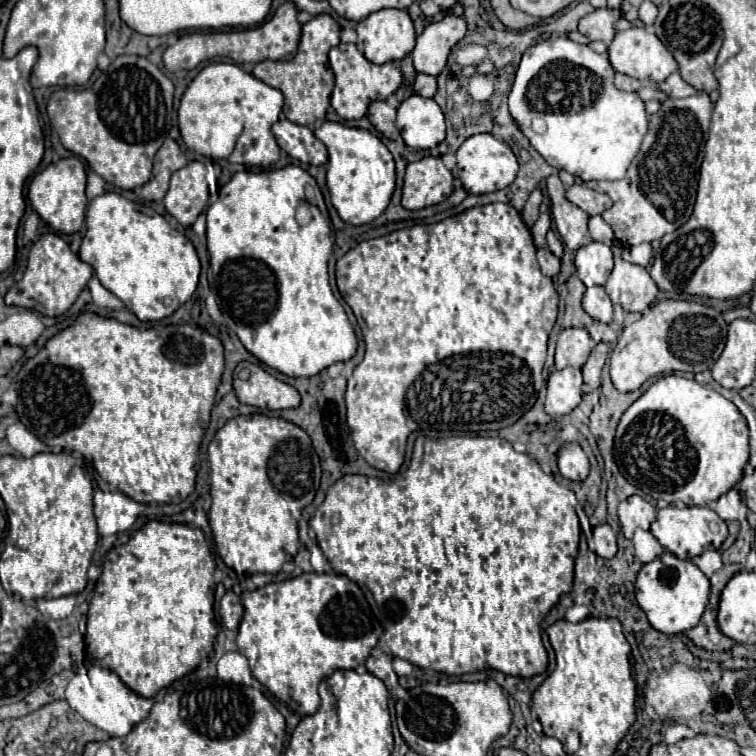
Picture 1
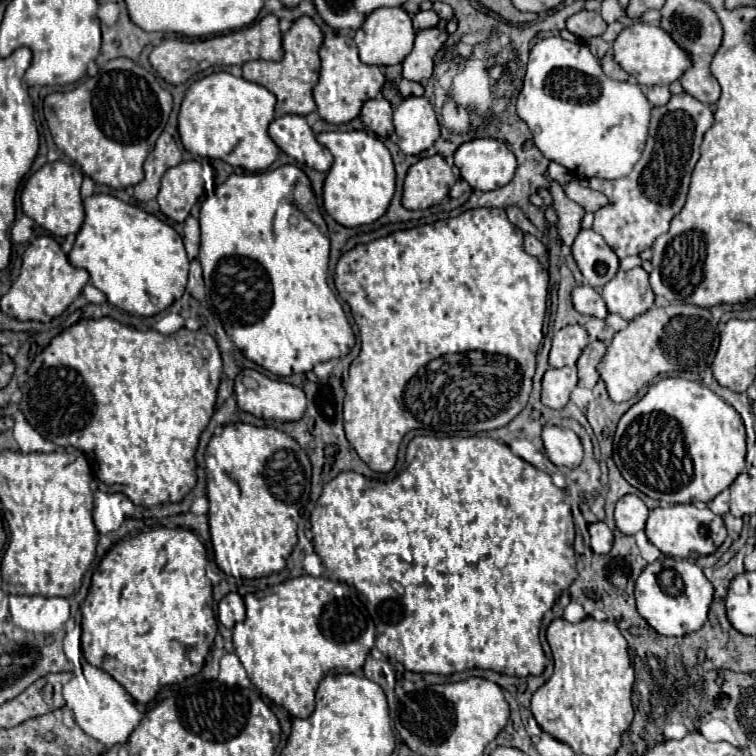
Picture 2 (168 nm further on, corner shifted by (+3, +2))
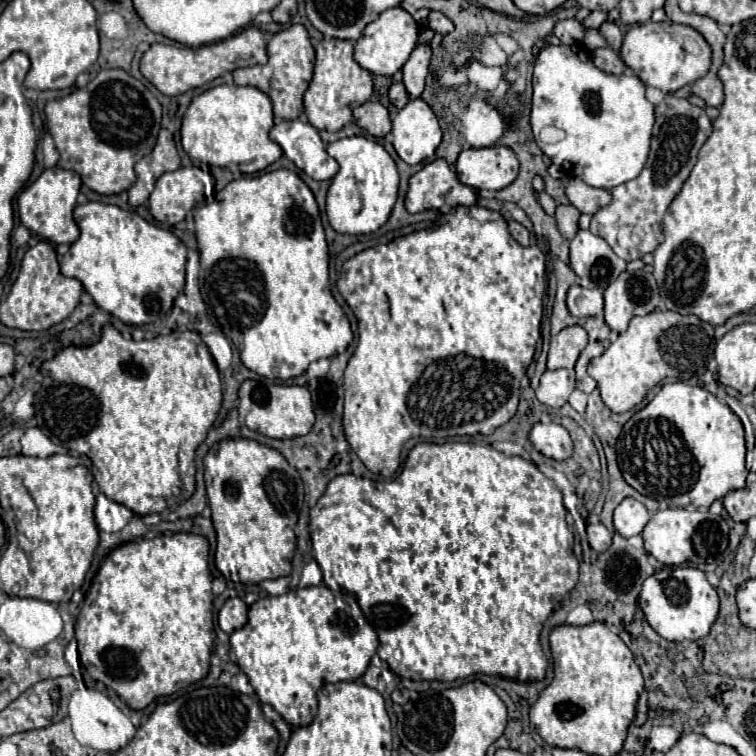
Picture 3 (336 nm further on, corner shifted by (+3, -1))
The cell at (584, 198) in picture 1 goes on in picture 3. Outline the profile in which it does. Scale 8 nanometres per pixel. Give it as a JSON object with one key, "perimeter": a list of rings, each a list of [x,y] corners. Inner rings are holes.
{"perimeter":[[[577,177],[567,183],[565,195],[569,197],[571,205],[575,205],[581,213],[587,215],[597,213],[601,207],[611,203],[611,195],[605,189],[595,189]]]}

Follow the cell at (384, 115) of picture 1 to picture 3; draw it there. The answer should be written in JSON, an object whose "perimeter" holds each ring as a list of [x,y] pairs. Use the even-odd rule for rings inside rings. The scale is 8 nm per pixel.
{"perimeter":[[[367,101],[353,111],[355,123],[373,137],[385,137],[391,131],[389,111],[379,101]]]}

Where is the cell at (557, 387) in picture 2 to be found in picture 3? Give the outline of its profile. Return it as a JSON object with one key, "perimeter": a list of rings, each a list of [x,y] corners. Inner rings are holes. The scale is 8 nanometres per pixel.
{"perimeter":[[[569,369],[545,371],[537,387],[537,399],[547,407],[563,407],[575,389],[575,375]]]}

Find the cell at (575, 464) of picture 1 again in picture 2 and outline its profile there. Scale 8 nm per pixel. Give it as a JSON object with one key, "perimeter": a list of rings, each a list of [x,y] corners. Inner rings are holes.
{"perimeter":[[[545,426],[541,432],[545,454],[555,466],[577,468],[583,458],[581,440],[575,432],[561,426]]]}

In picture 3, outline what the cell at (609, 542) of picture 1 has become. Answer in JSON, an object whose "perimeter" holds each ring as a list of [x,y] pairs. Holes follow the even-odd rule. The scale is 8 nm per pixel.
{"perimeter":[[[603,523],[597,525],[587,525],[587,535],[589,535],[589,545],[597,551],[603,553],[611,545],[611,533],[605,529]]]}

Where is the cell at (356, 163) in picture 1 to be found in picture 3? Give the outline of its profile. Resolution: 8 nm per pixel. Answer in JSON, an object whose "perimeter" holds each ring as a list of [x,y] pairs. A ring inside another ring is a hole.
{"perimeter":[[[347,137],[327,145],[327,153],[339,163],[339,171],[327,191],[327,217],[337,233],[361,235],[377,231],[391,215],[397,201],[399,173],[391,155],[373,139]]]}

